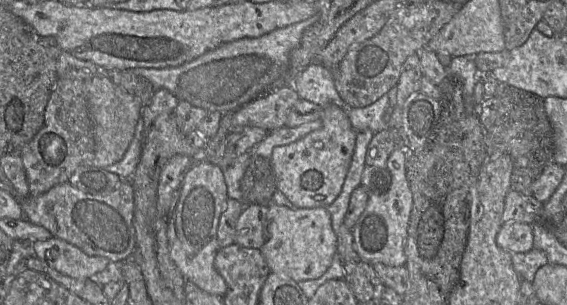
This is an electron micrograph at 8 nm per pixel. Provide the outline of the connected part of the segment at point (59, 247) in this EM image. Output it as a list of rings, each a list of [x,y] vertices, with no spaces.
[[[56,237],[38,240],[31,245],[34,256],[62,274],[76,279],[92,279],[110,262],[103,256],[89,256],[73,244]]]

